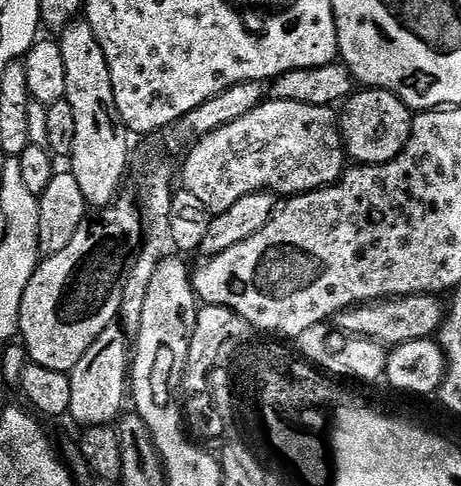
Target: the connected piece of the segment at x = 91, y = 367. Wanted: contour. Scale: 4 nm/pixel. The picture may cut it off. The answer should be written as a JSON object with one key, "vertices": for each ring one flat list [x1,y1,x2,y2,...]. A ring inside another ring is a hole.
{"vertices":[[115,325,104,329,100,337,80,357,80,361,75,365,73,371,69,372,70,384,72,385,72,405,68,412,69,418,74,418,79,423,79,428,87,427,108,427,111,426,123,414,124,408,128,403,128,376,132,371,132,343,121,326]]}

